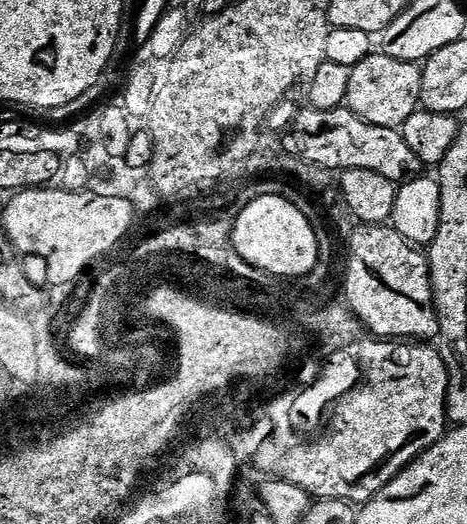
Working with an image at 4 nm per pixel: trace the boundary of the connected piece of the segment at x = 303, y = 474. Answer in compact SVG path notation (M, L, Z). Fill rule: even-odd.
M367 337L353 349L361 368L360 382L336 401L331 421L329 425L326 424L323 435L318 434L311 439L311 443L303 443L288 453L279 467L278 476L307 491L310 498L335 498L362 505L370 501L387 482L397 477L414 458L445 435L449 376L440 350L429 343ZM345 461L355 463L345 469Z

